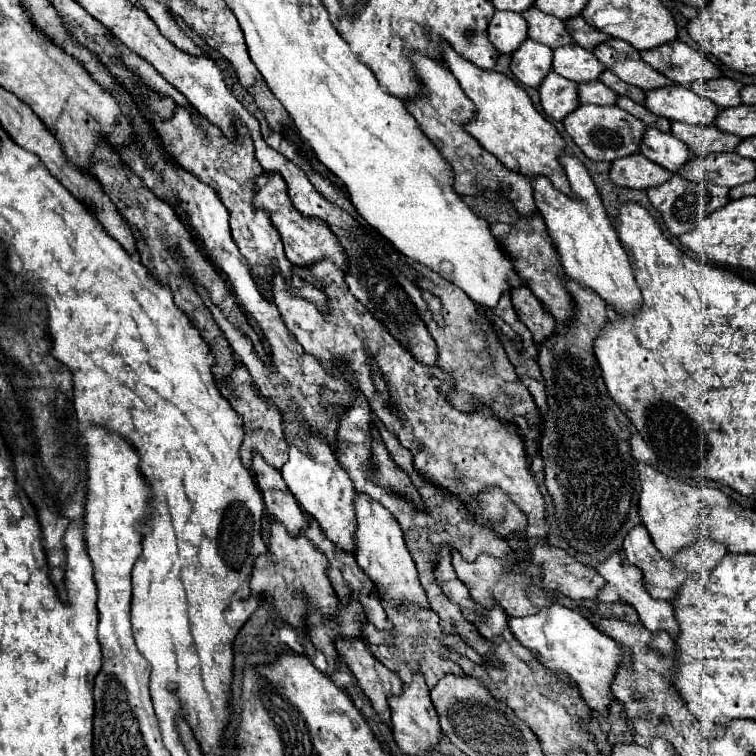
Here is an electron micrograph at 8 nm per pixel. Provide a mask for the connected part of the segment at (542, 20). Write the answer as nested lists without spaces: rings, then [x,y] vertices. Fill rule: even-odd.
[[[531,7],[523,13],[527,25],[529,25],[529,39],[537,41],[537,43],[543,43],[551,49],[557,49],[561,45],[569,45],[573,43],[569,31],[565,29],[563,21],[553,17],[553,15],[547,15],[547,13],[541,13],[537,7]]]

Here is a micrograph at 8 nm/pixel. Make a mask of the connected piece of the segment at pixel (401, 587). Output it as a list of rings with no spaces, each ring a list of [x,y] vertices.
[[[359,493],[355,497],[355,511],[357,511],[357,565],[369,575],[369,579],[373,581],[373,585],[377,587],[379,595],[389,601],[393,607],[423,607],[429,609],[429,601],[425,595],[425,589],[419,583],[417,577],[417,569],[415,563],[405,547],[403,541],[403,533],[399,529],[399,525],[395,523],[395,517],[391,517],[391,513],[379,505],[377,501],[371,501],[371,497]]]

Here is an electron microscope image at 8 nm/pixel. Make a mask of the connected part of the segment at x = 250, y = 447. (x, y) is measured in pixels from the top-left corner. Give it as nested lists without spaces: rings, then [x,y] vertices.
[[[239,363],[235,367],[235,371],[231,373],[231,377],[223,383],[219,383],[219,389],[221,393],[229,399],[229,403],[233,405],[233,409],[239,413],[239,417],[243,419],[243,429],[245,429],[245,441],[241,445],[241,459],[243,459],[243,465],[251,471],[253,475],[253,469],[251,469],[251,459],[253,455],[261,455],[271,467],[275,469],[281,469],[285,463],[287,463],[287,441],[283,437],[283,427],[281,427],[281,413],[279,409],[275,407],[275,403],[267,401],[261,393],[259,393],[259,387],[255,385],[255,381],[251,379],[249,371]]]

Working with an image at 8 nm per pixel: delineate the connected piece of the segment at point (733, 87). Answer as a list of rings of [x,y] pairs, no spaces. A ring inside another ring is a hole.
[[[719,77],[719,79],[711,79],[711,81],[695,81],[691,85],[691,89],[697,95],[711,99],[721,109],[735,107],[741,103],[741,97],[739,97],[741,87],[743,87],[743,83],[727,79],[727,77]]]

